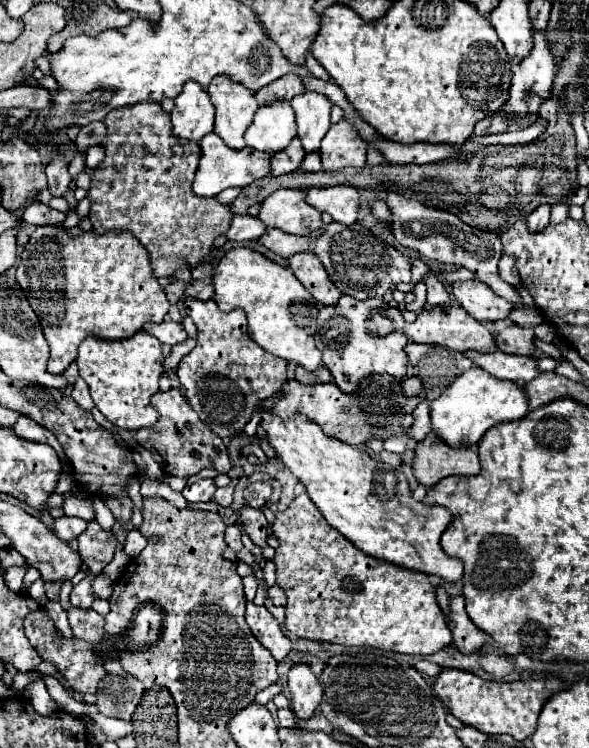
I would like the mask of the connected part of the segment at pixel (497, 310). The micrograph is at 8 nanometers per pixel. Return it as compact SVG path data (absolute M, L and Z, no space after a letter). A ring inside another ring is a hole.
M454 281L452 295L456 301L478 321L496 321L506 319L510 309L514 307L500 295L496 295L490 287L480 281Z

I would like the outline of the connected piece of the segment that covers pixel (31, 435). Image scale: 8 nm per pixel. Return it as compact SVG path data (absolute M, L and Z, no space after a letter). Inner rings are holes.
M24 415L14 423L14 431L18 437L22 439L30 439L30 441L38 441L38 443L48 443L50 447L56 449L56 453L60 457L64 457L62 453L62 447L56 439L56 435L52 431L46 431L46 427L38 427L38 423L34 423L32 419L26 419Z

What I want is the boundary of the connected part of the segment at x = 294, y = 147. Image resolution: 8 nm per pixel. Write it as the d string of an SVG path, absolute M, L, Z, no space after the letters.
M294 137L290 141L290 147L272 155L272 175L286 175L286 173L300 169L302 159L306 155L300 145L302 143L298 143L298 137Z

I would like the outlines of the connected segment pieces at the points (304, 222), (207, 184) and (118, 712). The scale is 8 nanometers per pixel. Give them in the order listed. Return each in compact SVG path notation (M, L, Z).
M278 189L264 203L258 217L268 225L286 233L306 235L322 225L320 211L306 203L302 189Z
M216 133L206 135L200 141L200 149L202 149L202 159L200 159L196 179L192 185L192 191L196 195L212 197L212 195L218 195L220 191L224 191L226 187L246 187L246 185L270 175L270 155L252 151L248 147L230 149L230 147L226 147L226 143L222 143L222 139Z
M110 673L98 685L104 685L104 689L96 691L96 697L98 697L96 709L106 717L118 717L118 719L130 721L144 693L144 685L132 675L118 677Z

